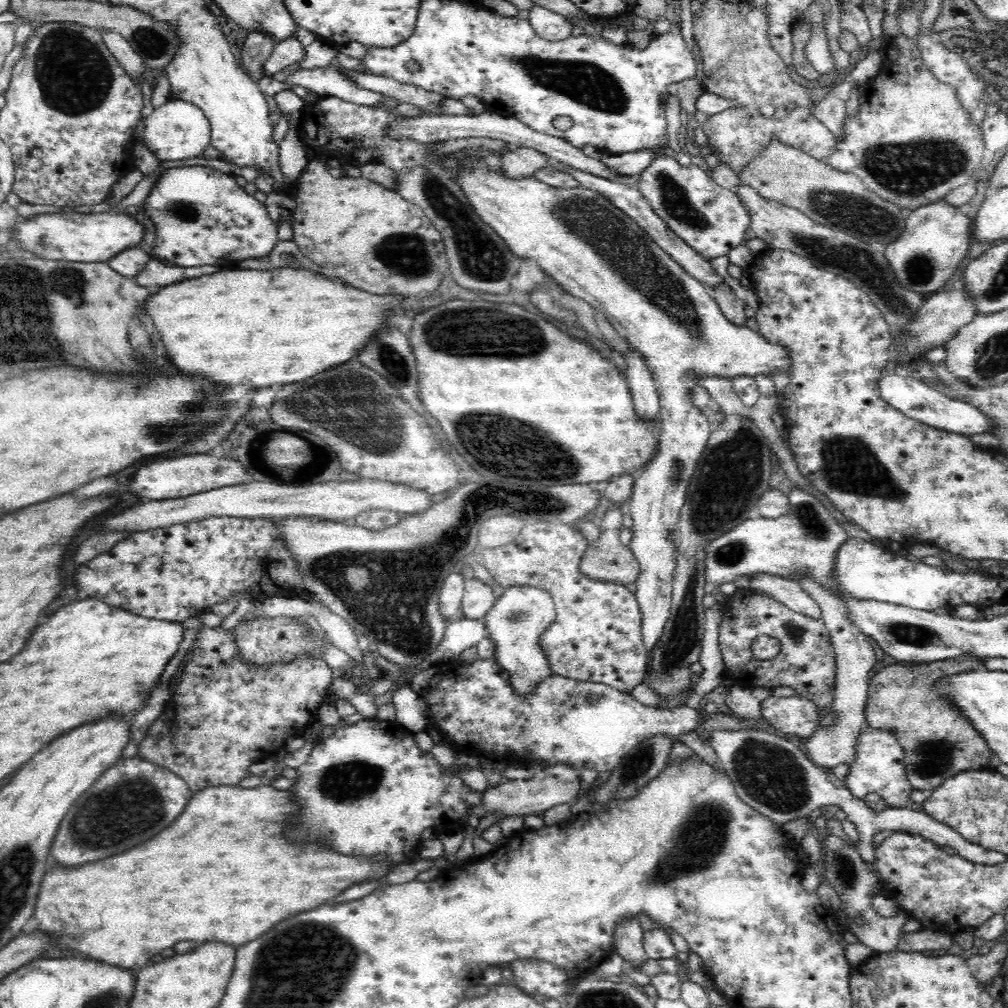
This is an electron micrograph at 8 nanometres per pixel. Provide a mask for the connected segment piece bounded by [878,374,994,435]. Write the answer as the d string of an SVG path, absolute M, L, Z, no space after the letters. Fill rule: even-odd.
M896 374L884 376L878 380L878 391L884 401L898 408L906 416L919 420L929 427L962 435L990 434L994 428L992 419L980 411L978 407L960 399L953 399L928 386L928 382L915 377L902 377Z

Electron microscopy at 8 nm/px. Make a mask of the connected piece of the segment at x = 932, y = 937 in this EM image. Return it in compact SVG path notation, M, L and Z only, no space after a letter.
M933 929L902 933L896 945L902 952L924 952L924 950L949 950L953 939L951 935Z

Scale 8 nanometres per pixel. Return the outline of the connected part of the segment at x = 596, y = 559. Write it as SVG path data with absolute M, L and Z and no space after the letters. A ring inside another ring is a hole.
M630 502L626 505L616 507L614 505L611 510L606 512L600 524L600 534L597 540L591 541L584 558L580 560L579 571L584 576L592 580L606 580L608 582L617 582L618 584L630 585L634 583L640 574L638 561L634 558L634 553L627 546L620 543L619 533L624 530L623 518L628 512Z

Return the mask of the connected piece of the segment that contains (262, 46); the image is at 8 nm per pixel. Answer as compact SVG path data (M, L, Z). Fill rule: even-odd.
M250 31L241 48L241 58L248 77L258 82L266 78L263 67L270 58L276 41L266 33Z

